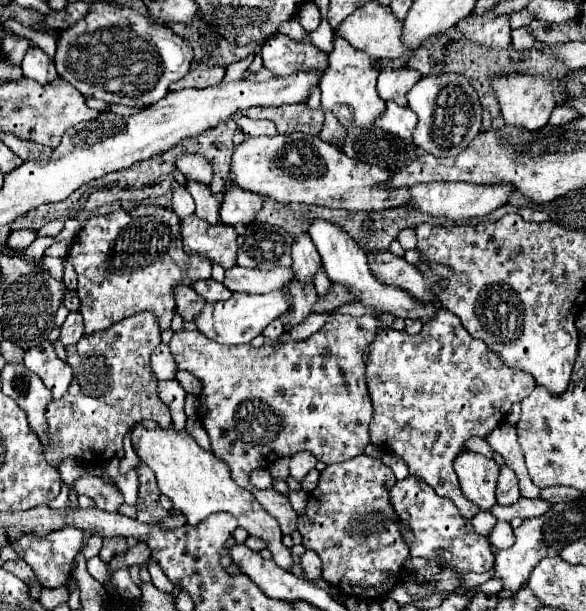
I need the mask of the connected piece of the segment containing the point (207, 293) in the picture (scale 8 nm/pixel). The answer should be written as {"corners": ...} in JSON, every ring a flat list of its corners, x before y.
{"corners":[[213,279,197,281,197,283,193,285,193,289,195,289,197,293,201,293,201,295,205,297,205,301,209,301,209,303,225,301,225,299,229,299,229,297,233,295,223,283,217,283,217,281,213,281]]}

